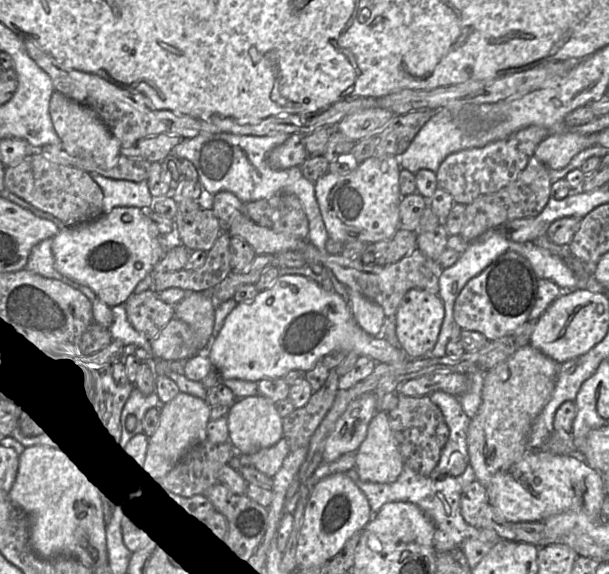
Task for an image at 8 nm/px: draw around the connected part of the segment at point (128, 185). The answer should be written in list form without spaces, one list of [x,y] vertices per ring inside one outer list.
[[[99,173],[90,175],[103,192],[104,214],[111,212],[115,207],[138,207],[144,212],[151,209],[153,197],[146,180],[134,182],[104,177]]]

